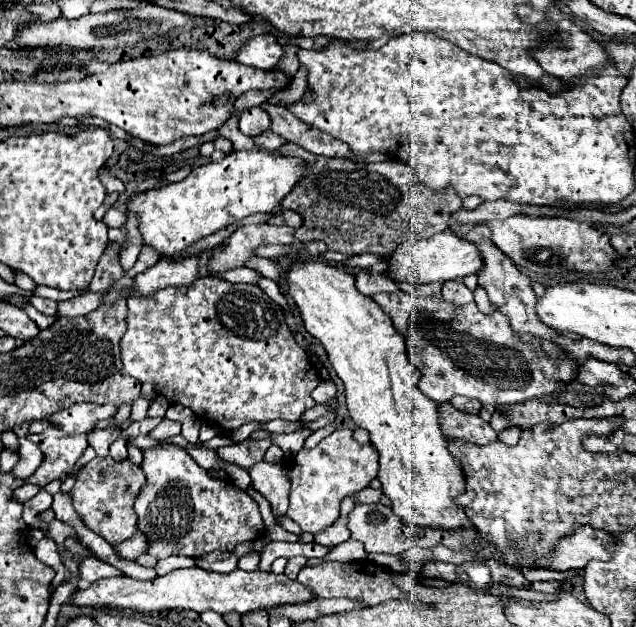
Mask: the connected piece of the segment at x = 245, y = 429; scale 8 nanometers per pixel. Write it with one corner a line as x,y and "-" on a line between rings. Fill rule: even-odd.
249,422
249,424
245,424
245,426
241,426
239,430
233,430
233,434
229,436
233,442
241,442
241,440
245,440
253,430
259,430
261,428
261,424
259,422

